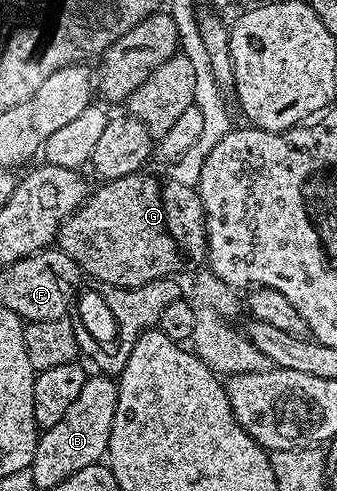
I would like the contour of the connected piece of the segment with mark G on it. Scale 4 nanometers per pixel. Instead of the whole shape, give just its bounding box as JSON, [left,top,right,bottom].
[57,171,207,289]

